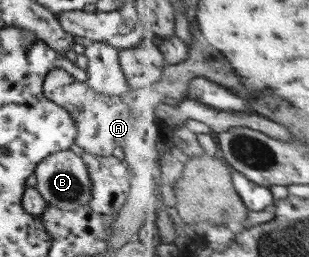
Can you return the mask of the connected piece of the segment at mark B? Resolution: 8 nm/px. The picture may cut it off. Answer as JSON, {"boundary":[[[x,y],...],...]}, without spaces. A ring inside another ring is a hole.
{"boundary":[[[70,150],[46,156],[33,170],[34,188],[47,204],[60,210],[76,210],[90,199],[90,180],[83,161]]]}

